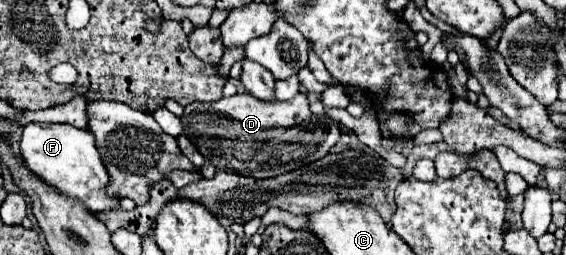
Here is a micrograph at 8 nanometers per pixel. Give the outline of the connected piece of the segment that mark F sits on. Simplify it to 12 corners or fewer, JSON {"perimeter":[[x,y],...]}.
{"perimeter":[[71,124],[23,126],[35,176],[93,214],[119,208],[93,134]]}

